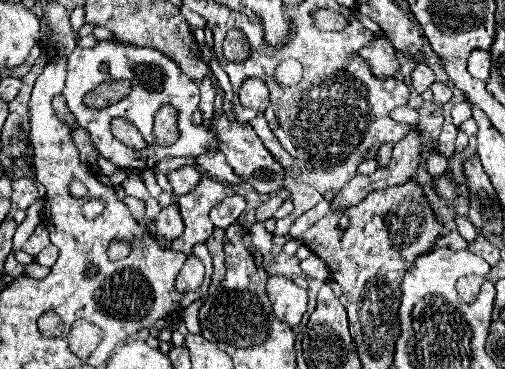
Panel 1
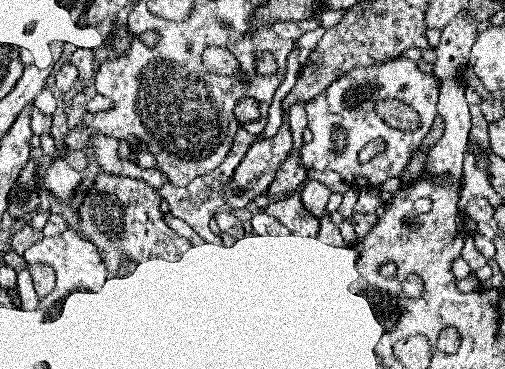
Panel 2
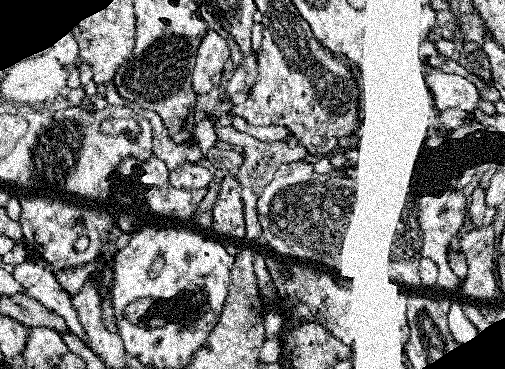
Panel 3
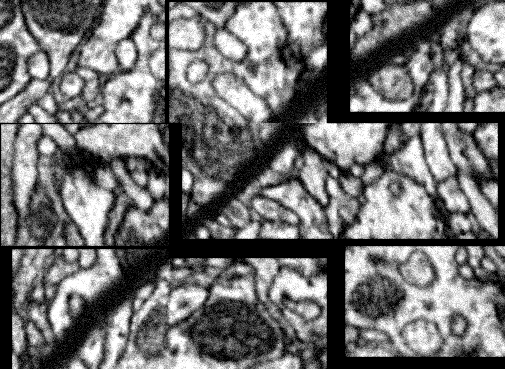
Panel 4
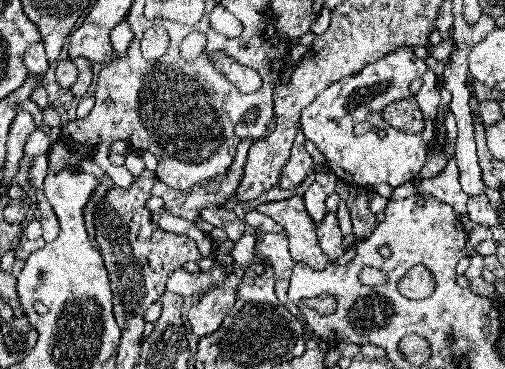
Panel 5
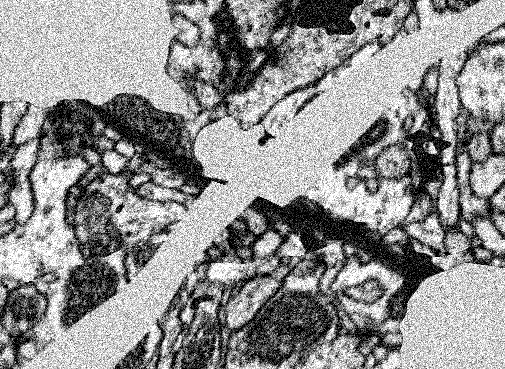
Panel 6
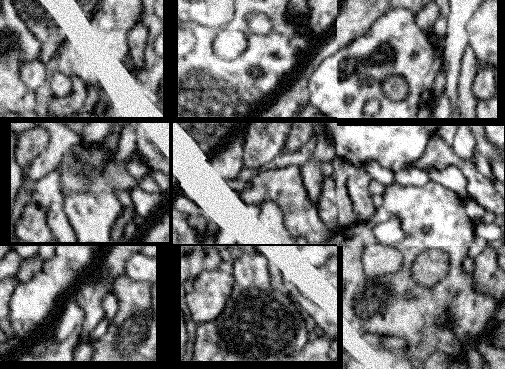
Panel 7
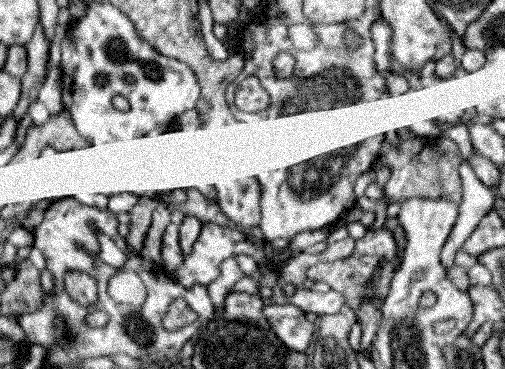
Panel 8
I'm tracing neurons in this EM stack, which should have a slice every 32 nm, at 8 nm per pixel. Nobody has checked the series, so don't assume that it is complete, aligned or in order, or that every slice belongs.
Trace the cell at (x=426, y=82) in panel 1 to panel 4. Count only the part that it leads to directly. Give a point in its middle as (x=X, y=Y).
(x=92, y=78)

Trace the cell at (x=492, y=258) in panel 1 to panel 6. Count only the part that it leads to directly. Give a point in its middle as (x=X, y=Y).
(x=2, y=227)

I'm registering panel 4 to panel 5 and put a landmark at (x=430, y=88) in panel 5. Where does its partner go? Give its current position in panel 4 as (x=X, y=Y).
(x=425, y=56)

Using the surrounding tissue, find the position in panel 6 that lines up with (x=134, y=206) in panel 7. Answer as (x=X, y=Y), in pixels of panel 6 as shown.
(x=105, y=169)

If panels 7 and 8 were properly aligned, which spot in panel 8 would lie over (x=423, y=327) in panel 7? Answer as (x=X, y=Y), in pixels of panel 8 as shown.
(x=83, y=346)

